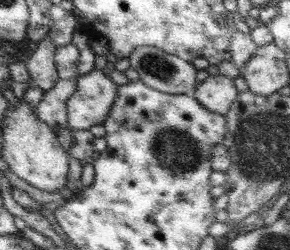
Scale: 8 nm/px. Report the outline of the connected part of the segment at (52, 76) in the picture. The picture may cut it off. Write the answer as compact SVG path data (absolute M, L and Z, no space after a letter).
M46 39L40 44L34 54L26 55L27 68L31 75L33 86L40 86L47 92L54 90L60 82L60 72L56 62L56 51L58 46L54 45L52 39Z

